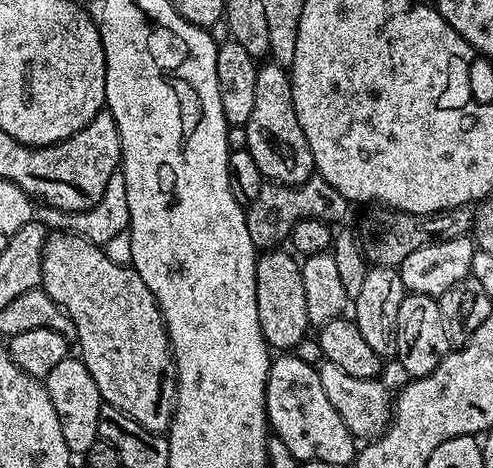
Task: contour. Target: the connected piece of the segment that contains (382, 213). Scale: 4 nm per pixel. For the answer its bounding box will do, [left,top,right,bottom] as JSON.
[358,205,476,267]

